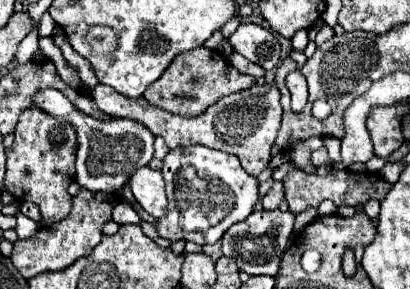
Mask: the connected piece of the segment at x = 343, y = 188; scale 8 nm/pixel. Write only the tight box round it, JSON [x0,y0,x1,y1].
[285,162,391,214]

